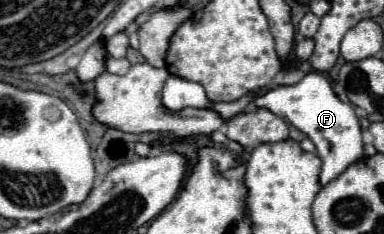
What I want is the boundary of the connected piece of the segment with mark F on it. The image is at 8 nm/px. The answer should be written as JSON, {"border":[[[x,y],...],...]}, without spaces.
{"border":[[[309,72],[297,84],[277,86],[261,96],[255,96],[253,104],[257,108],[271,110],[273,114],[285,118],[297,130],[301,130],[303,134],[307,134],[311,138],[311,142],[317,148],[317,156],[323,162],[321,176],[319,176],[321,184],[327,184],[327,180],[335,180],[335,176],[339,176],[339,172],[343,172],[347,166],[351,166],[355,160],[359,160],[363,156],[361,126],[355,116],[355,110],[351,104],[341,102],[337,98],[329,80],[321,72]]]}

